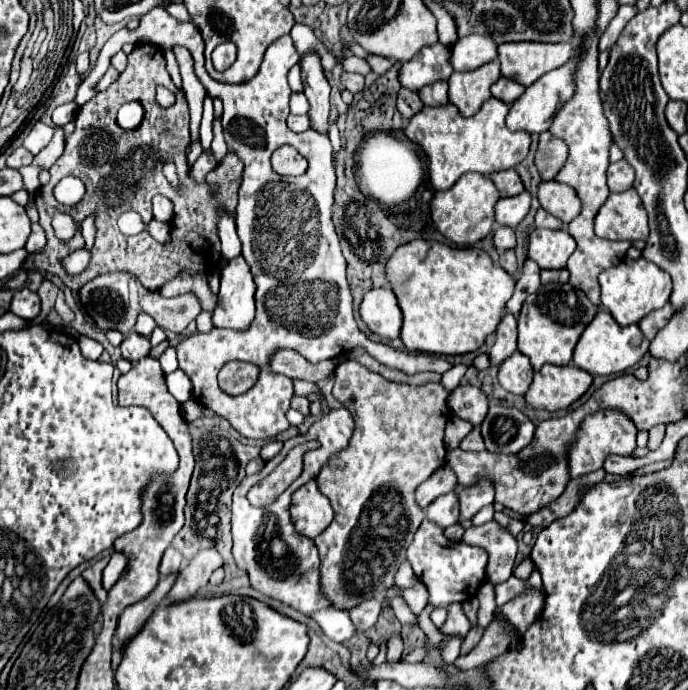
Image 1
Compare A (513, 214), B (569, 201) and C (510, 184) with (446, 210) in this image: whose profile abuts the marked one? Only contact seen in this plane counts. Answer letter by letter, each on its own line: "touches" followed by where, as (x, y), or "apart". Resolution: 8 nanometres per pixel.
A: touches (493, 211)
B: apart
C: touches (495, 185)

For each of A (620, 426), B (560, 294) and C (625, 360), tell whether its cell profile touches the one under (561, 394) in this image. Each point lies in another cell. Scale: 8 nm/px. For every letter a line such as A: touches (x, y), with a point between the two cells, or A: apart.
A: apart
B: touches (551, 363)
C: touches (582, 369)

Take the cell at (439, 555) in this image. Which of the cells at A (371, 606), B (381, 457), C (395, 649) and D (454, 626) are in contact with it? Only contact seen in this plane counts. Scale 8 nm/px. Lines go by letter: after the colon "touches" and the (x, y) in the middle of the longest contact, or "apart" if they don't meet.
A: apart
B: touches (412, 539)
C: apart
D: touches (454, 602)

